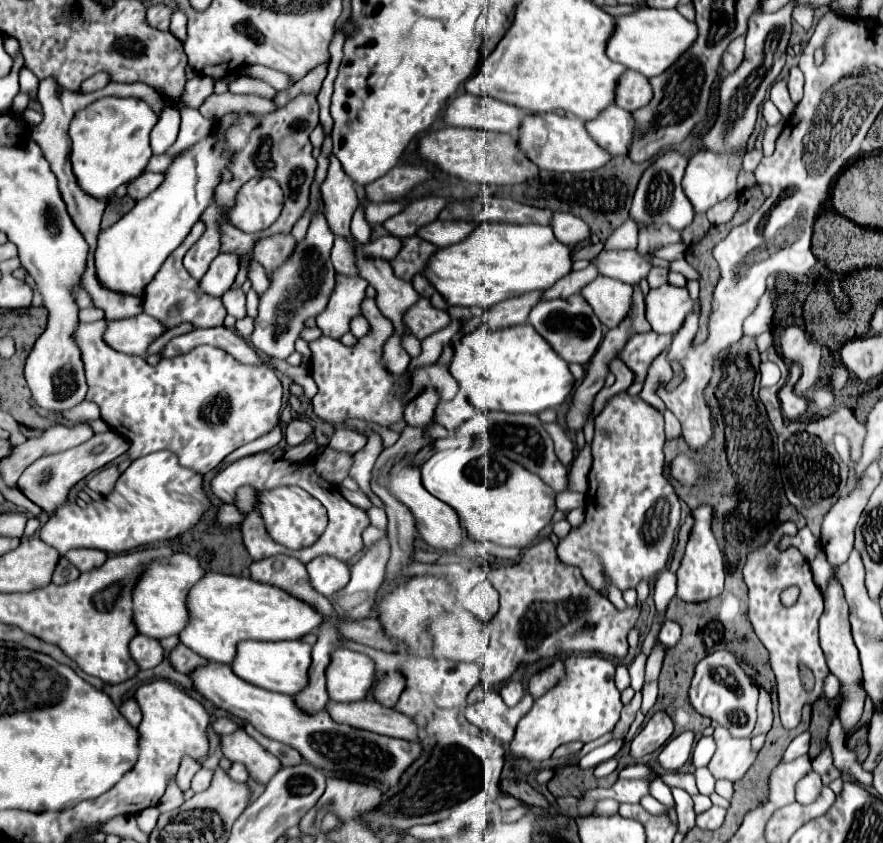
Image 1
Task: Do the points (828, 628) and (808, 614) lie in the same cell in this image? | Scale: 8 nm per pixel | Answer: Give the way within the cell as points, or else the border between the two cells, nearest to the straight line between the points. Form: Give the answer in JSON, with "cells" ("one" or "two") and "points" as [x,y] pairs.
{"cells":"two","points":[[822,591],[824,612],[818,621],[818,635],[819,644],[825,655],[830,673]]}

